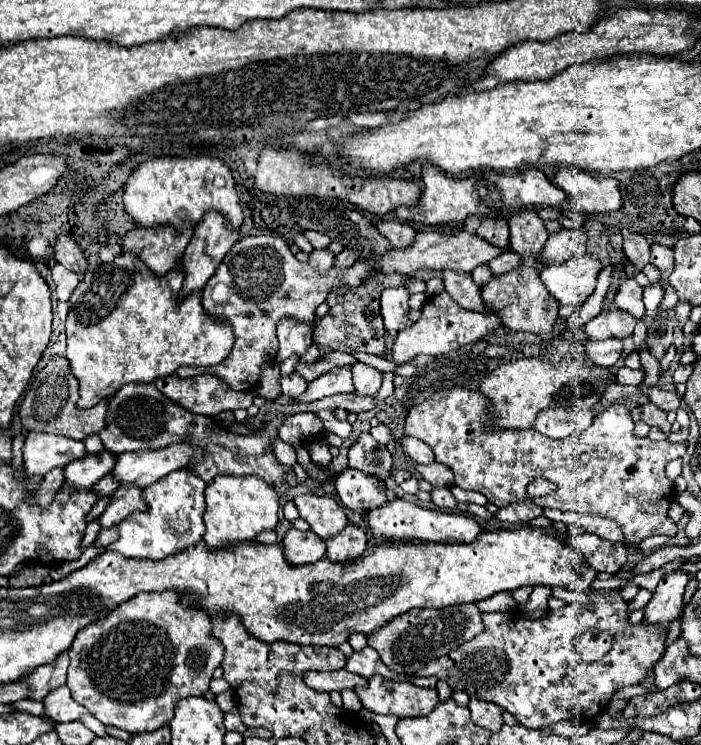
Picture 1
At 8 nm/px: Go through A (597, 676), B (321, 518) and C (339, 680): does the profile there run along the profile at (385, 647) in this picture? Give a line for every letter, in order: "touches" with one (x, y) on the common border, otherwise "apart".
A: touches (473, 638)
B: apart
C: apart

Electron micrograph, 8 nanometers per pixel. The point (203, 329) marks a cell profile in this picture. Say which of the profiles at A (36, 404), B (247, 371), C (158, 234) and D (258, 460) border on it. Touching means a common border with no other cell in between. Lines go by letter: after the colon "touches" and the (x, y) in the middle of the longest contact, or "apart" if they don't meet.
A: touches (78, 388)
B: touches (221, 319)
C: touches (147, 265)
D: touches (128, 383)

